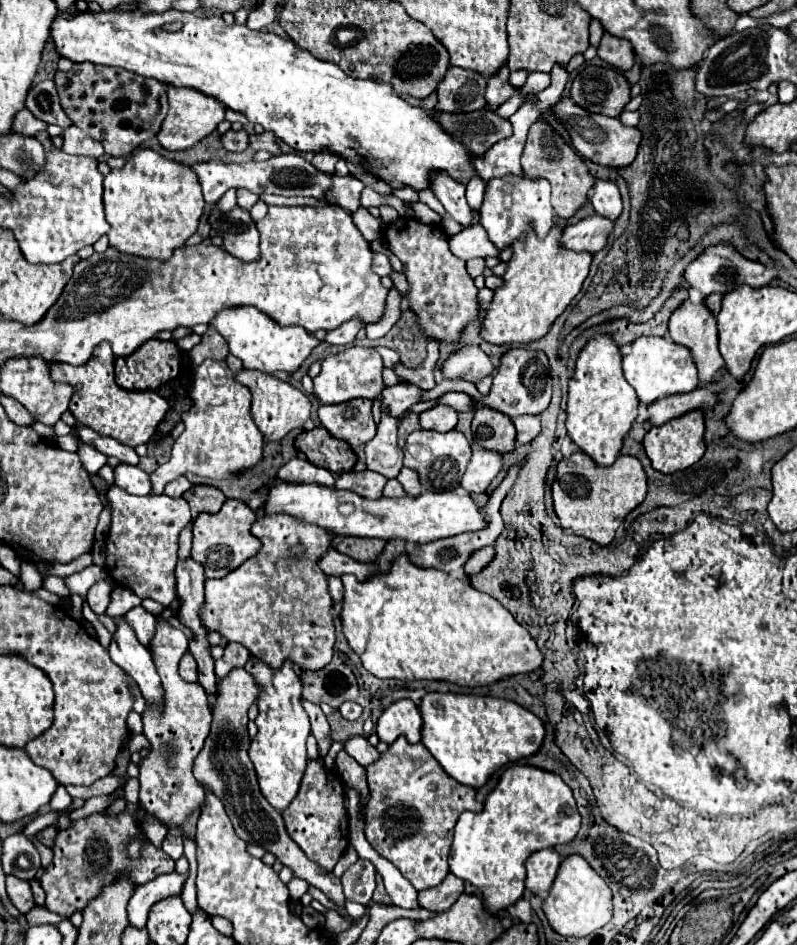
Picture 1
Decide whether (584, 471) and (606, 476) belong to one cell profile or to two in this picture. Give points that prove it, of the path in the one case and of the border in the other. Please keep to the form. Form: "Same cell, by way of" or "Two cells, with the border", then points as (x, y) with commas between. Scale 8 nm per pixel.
Same cell, by way of (595, 475)

